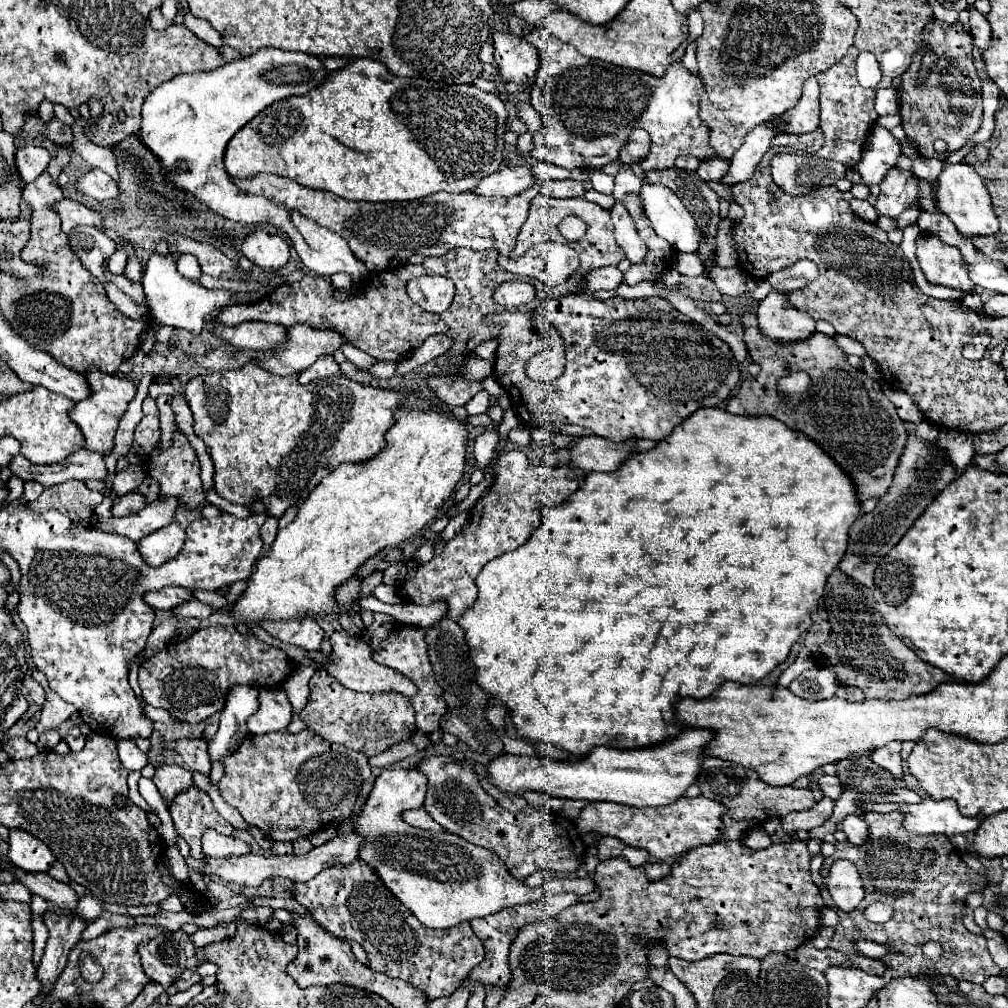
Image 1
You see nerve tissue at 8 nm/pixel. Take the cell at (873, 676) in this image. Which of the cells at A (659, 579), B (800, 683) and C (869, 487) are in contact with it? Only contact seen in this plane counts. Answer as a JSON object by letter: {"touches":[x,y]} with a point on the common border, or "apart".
{"A":{"touches":[820,598]},"B":{"touches":[830,670]},"C":"apart"}

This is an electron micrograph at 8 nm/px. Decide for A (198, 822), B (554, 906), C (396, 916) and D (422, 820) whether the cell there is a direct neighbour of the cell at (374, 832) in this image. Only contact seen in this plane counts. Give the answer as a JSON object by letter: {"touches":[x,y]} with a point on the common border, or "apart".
{"A":"apart","B":{"touches":[509,906]},"C":{"touches":[397,896]},"D":{"touches":[417,826]}}

